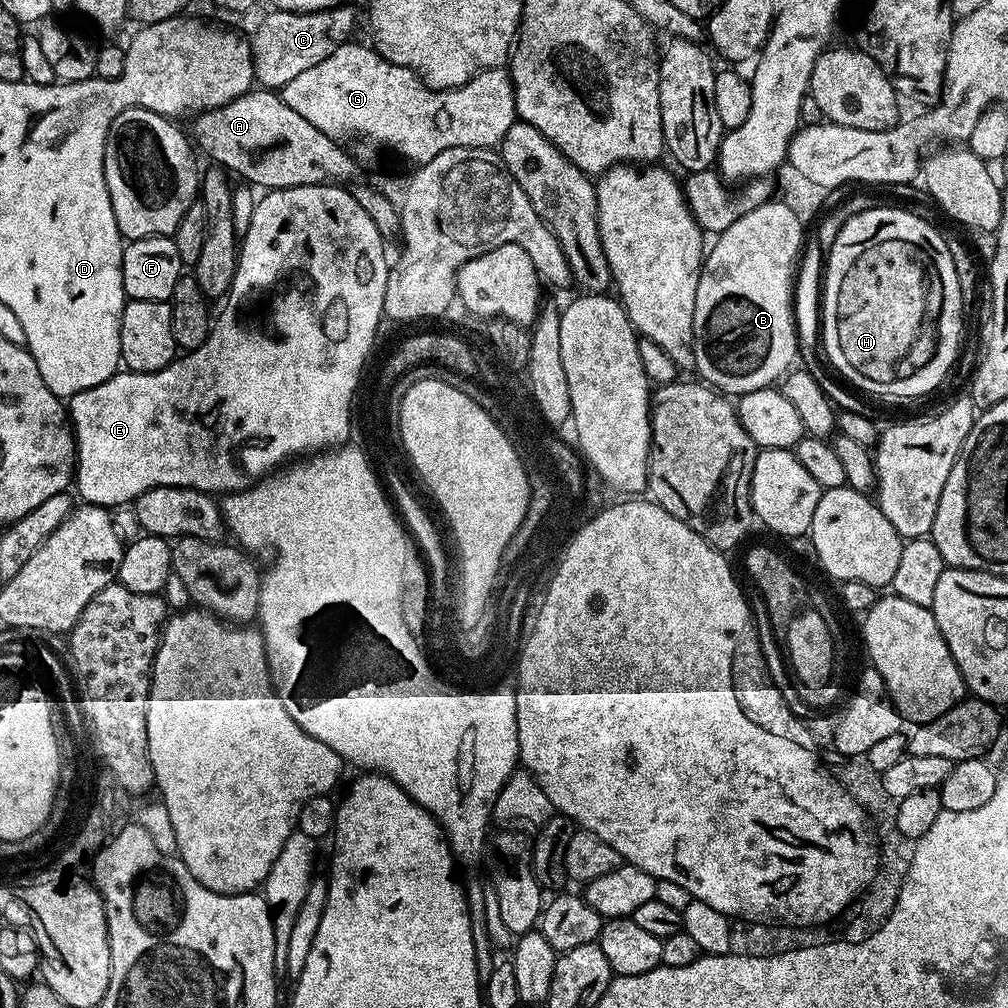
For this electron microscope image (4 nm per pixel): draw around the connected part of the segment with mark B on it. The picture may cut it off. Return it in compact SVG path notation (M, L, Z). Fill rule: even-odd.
M769 202L750 210L750 214L738 218L734 226L715 237L716 245L707 249L704 262L700 265L698 294L694 298L692 349L695 371L700 372L699 379L703 383L739 398L750 390L773 387L797 363L794 269L802 252L804 234L802 223L788 205Z

